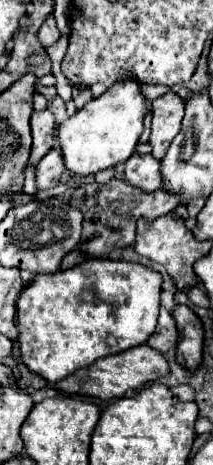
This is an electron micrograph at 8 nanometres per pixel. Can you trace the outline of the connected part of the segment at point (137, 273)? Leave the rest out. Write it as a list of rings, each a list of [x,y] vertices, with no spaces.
[[[85,260],[69,270],[35,276],[17,300],[17,330],[23,364],[55,384],[95,360],[141,346],[151,338],[159,318],[159,294],[163,278],[159,272],[123,260]]]

